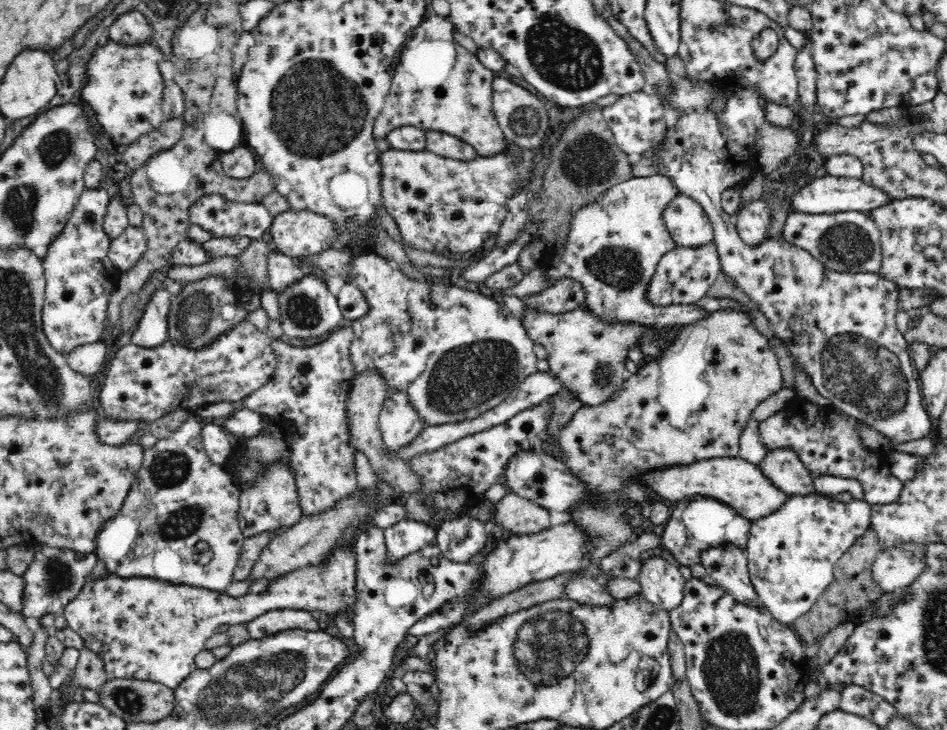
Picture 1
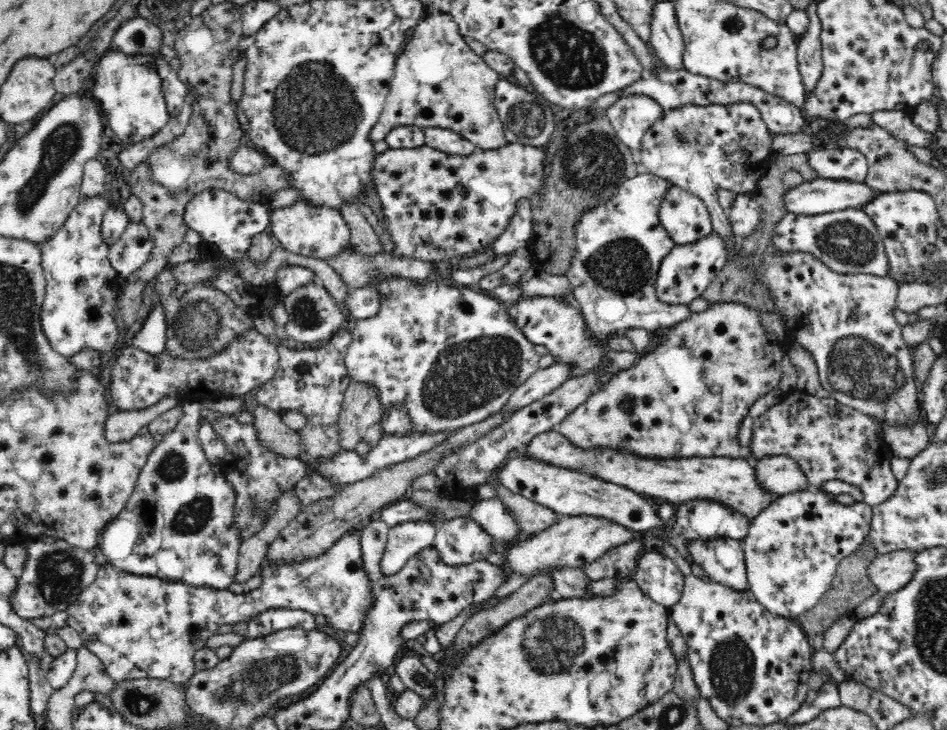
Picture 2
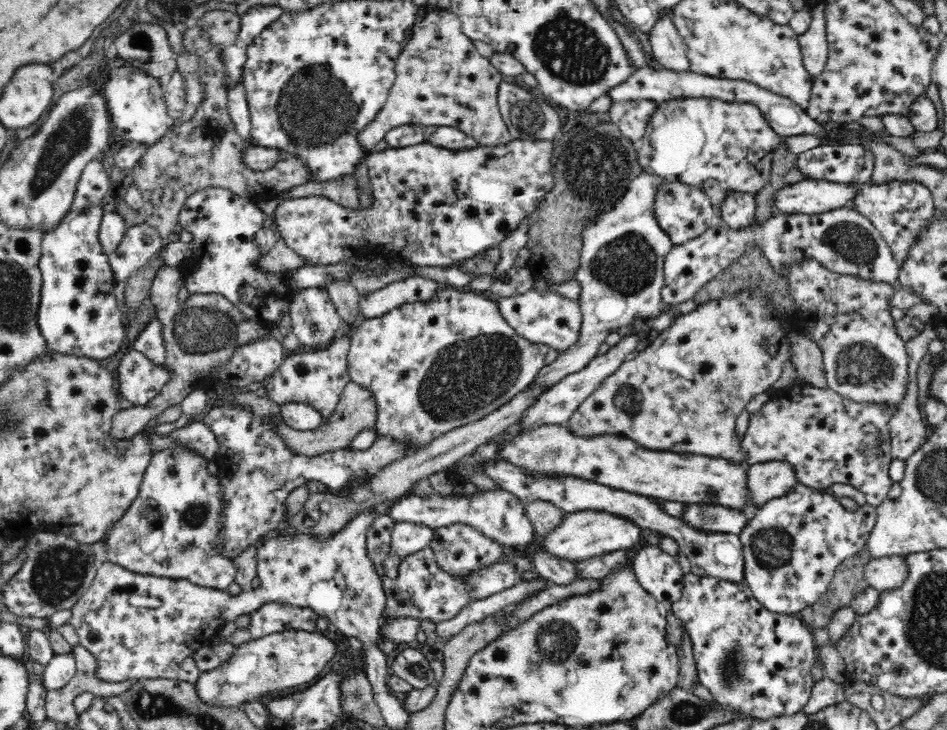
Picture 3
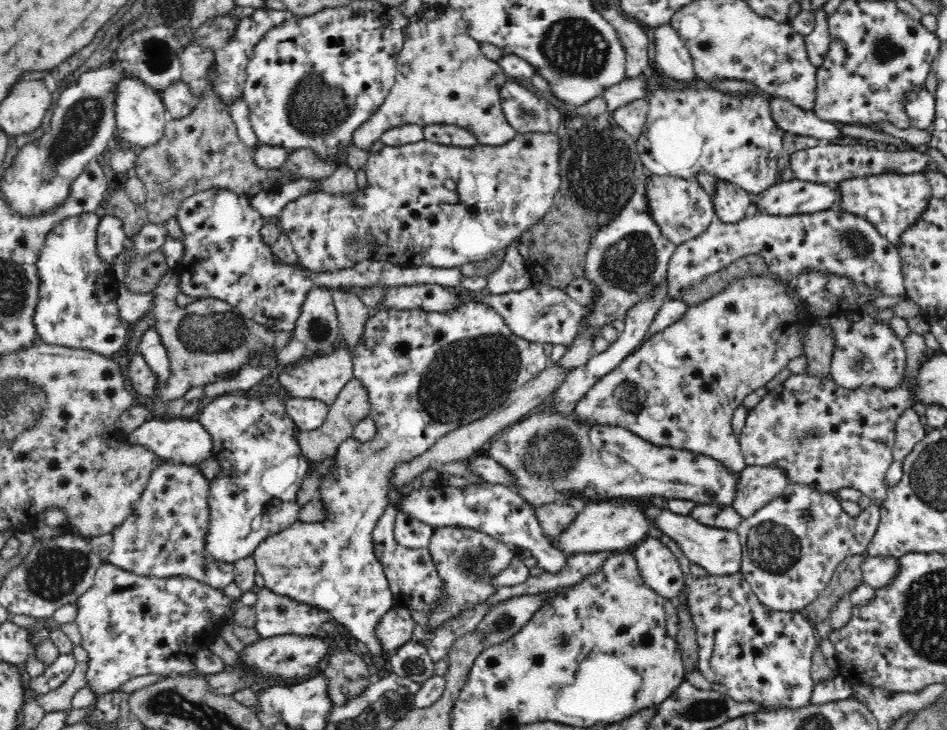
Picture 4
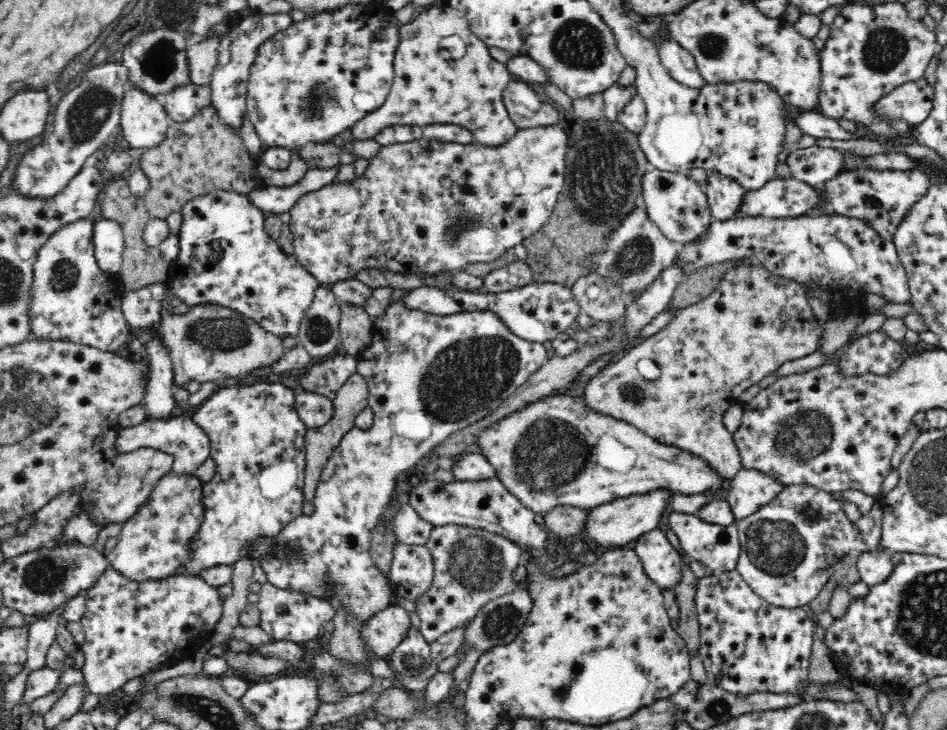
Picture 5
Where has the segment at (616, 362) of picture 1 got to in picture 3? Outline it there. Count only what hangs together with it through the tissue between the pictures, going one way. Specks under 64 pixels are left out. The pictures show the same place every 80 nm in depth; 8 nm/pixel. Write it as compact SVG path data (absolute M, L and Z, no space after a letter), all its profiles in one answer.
M531 288L518 296L500 297L497 303L507 323L531 343L545 344L560 354L578 342L583 314L576 300L570 300L550 291Z

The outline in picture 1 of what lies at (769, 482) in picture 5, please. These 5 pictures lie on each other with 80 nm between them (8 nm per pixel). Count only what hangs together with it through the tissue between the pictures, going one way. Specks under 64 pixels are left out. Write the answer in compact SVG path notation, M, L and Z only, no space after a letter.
M790 446L769 450L759 467L782 492L790 496L806 496L816 491L810 471Z

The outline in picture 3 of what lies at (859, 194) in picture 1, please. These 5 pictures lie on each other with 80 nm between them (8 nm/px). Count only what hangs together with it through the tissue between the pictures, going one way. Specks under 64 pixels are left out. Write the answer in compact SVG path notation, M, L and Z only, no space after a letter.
M802 179L785 185L775 194L775 207L780 213L820 214L840 207L853 208L858 185L825 180Z

